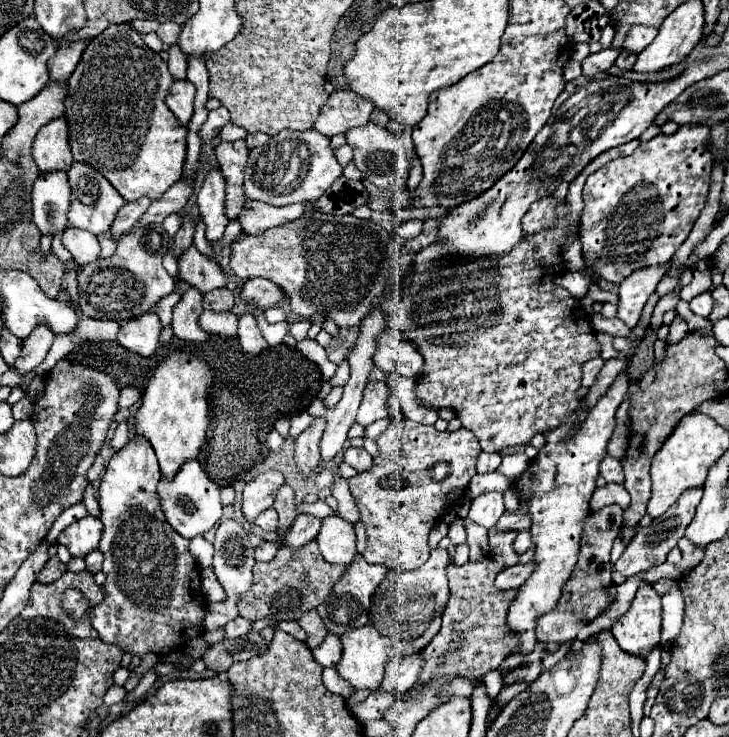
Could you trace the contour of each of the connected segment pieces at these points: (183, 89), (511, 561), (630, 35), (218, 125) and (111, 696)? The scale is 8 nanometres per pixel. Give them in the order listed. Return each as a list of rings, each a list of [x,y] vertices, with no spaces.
[[[175,81],[175,85],[171,85],[169,95],[165,99],[167,107],[175,113],[175,117],[183,127],[187,127],[193,115],[193,97],[195,97],[195,89],[193,85],[189,85],[189,81]]]
[[[493,527],[489,531],[489,559],[505,567],[519,563],[519,555],[513,549],[513,539],[515,533],[497,533],[497,529]]]
[[[633,25],[633,29],[627,31],[625,37],[625,49],[639,53],[641,49],[645,49],[657,35],[655,27],[647,27],[647,25]]]
[[[219,107],[219,109],[215,109],[215,111],[209,111],[209,117],[207,117],[207,121],[205,121],[205,125],[203,125],[203,129],[201,129],[201,139],[203,141],[209,141],[213,135],[217,135],[221,129],[223,129],[223,125],[227,125],[229,123],[229,111],[225,109],[225,107]]]
[[[113,685],[107,689],[105,693],[105,705],[115,705],[119,701],[123,701],[123,697],[127,695],[127,689],[121,687],[121,685]]]

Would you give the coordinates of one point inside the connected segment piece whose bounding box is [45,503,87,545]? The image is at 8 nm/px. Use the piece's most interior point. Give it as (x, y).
(77, 511)

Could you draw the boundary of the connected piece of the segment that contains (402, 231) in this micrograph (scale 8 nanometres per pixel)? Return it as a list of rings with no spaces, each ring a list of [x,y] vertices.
[[[417,219],[405,221],[405,223],[401,223],[399,229],[397,229],[397,237],[399,237],[399,241],[403,243],[403,241],[407,241],[407,239],[419,235],[421,229],[423,229],[423,221],[417,221]]]

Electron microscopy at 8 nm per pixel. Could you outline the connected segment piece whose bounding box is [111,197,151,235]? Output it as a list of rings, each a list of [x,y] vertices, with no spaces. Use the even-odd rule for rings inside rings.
[[[141,197],[133,203],[125,203],[117,217],[115,217],[115,223],[113,223],[113,229],[111,229],[111,235],[121,235],[125,231],[131,229],[131,225],[145,213],[145,209],[151,205],[151,199],[149,197]]]

